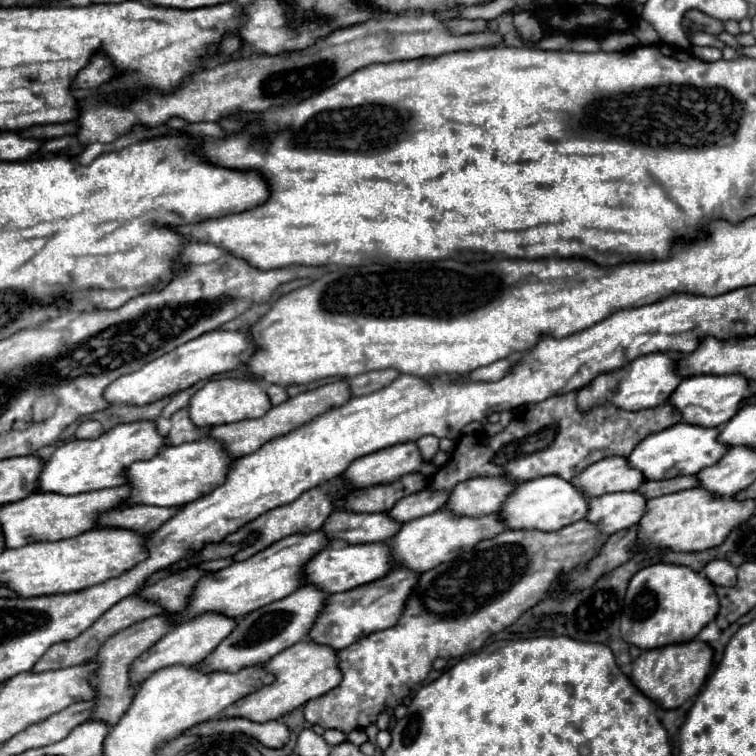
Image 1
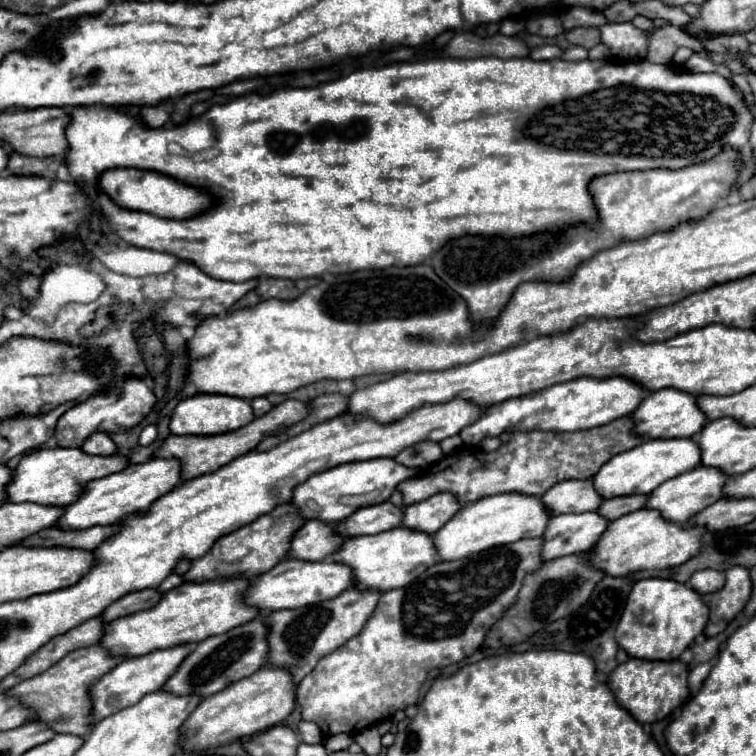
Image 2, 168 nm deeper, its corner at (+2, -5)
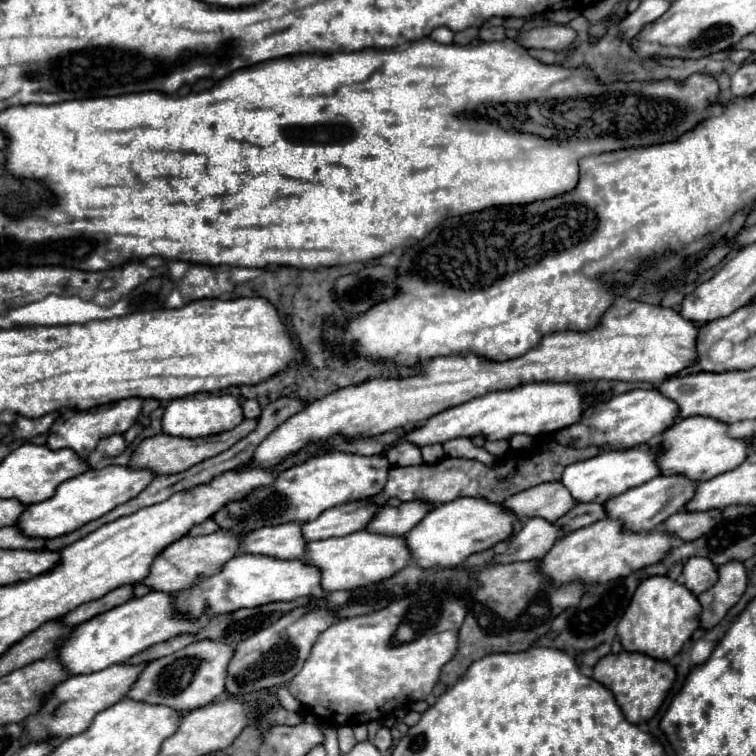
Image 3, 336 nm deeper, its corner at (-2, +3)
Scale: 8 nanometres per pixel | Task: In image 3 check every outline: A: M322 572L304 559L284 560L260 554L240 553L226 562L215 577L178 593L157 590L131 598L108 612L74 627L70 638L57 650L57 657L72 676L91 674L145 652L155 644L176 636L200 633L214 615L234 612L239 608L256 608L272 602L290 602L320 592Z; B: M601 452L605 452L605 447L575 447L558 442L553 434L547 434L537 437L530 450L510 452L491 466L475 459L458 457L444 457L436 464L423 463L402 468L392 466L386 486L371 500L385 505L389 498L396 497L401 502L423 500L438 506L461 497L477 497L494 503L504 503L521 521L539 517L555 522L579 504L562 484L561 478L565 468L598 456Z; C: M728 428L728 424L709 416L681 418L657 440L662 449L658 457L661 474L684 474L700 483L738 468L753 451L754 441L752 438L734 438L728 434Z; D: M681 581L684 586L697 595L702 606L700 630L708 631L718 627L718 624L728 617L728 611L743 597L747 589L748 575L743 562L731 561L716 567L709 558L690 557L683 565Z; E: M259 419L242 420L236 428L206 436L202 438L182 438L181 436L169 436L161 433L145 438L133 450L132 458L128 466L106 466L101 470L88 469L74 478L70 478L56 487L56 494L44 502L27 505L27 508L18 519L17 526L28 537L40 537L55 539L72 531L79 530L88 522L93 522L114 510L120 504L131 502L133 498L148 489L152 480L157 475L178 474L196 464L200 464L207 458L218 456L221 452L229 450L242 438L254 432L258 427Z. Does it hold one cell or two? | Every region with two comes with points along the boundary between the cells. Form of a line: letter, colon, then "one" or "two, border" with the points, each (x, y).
A: two, border (175, 593), (175, 605), (186, 614), (197, 616), (208, 610), (213, 615)
B: two, border (560, 481), (553, 480), (537, 483), (514, 493), (502, 502)
C: one
D: two, border (717, 567), (717, 580), (710, 587), (696, 594)
E: two, border (129, 465), (149, 466), (157, 474)

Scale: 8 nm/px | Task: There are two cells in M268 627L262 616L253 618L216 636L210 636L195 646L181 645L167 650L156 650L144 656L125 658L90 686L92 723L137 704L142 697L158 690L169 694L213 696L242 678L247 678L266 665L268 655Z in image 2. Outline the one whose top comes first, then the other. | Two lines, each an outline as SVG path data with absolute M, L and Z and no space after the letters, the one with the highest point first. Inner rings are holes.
M262 616L253 618L216 636L210 636L192 646L190 654L182 660L178 670L166 680L162 690L169 694L199 695L202 699L213 696L242 678L247 678L266 665L268 655L268 627Z
M181 645L167 648L167 650L156 650L150 654L144 654L144 656L125 658L116 664L110 672L104 674L100 680L96 680L90 686L90 699L92 701L90 719L92 719L92 723L100 722L101 719L116 714L123 708L137 704L146 694L161 690L166 680L178 670L182 660L190 654L191 649L191 645Z

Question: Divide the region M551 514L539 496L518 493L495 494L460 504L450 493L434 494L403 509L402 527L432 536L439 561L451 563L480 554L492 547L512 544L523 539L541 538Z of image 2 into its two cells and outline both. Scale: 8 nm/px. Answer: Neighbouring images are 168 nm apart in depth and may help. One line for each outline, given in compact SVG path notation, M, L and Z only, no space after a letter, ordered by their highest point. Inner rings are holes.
M434 494L428 500L404 507L402 527L432 535L442 528L460 508L462 504L452 494Z
M518 493L495 494L463 504L462 508L432 534L439 561L451 563L480 554L492 547L512 544L523 539L541 538L551 514L539 496Z

